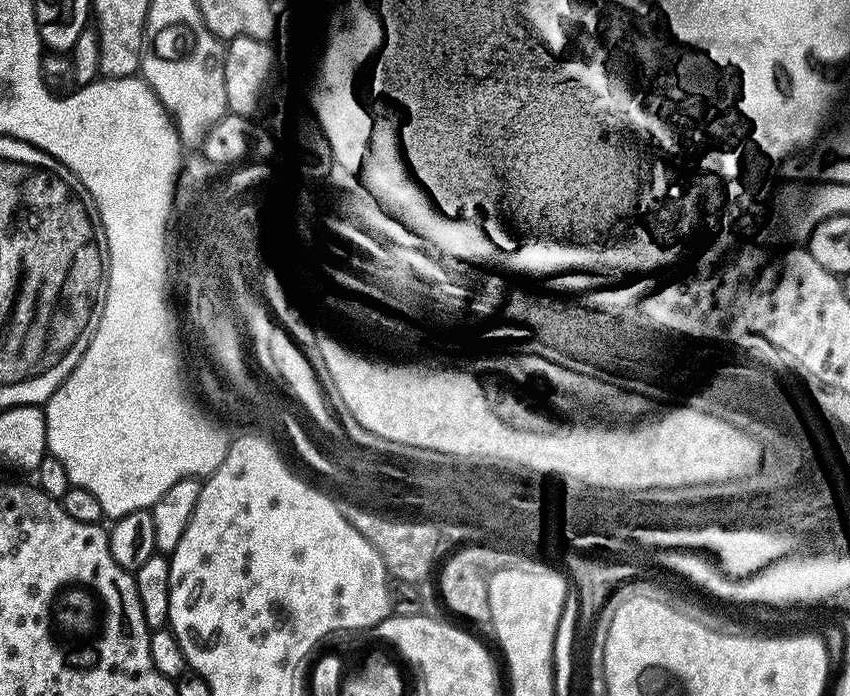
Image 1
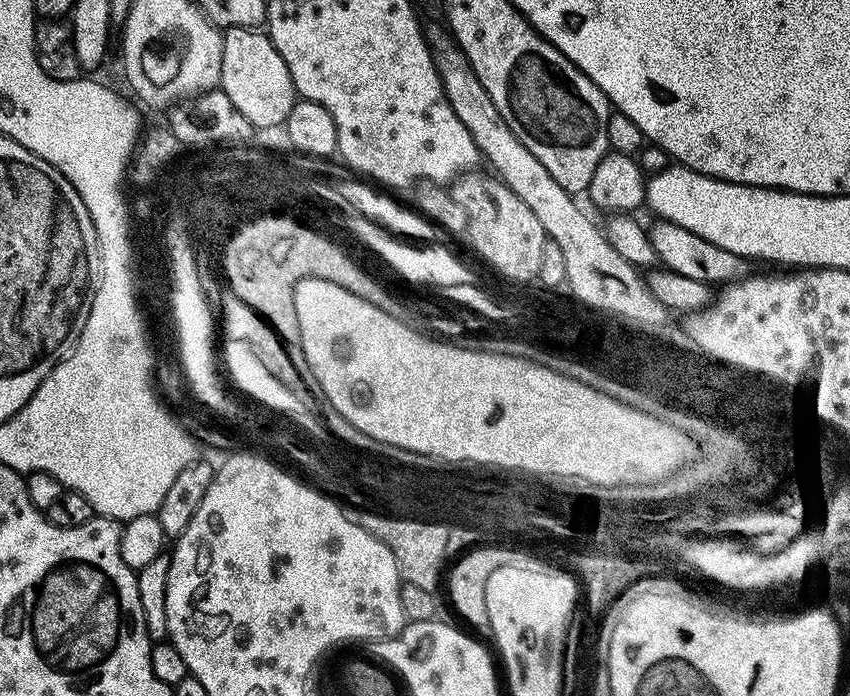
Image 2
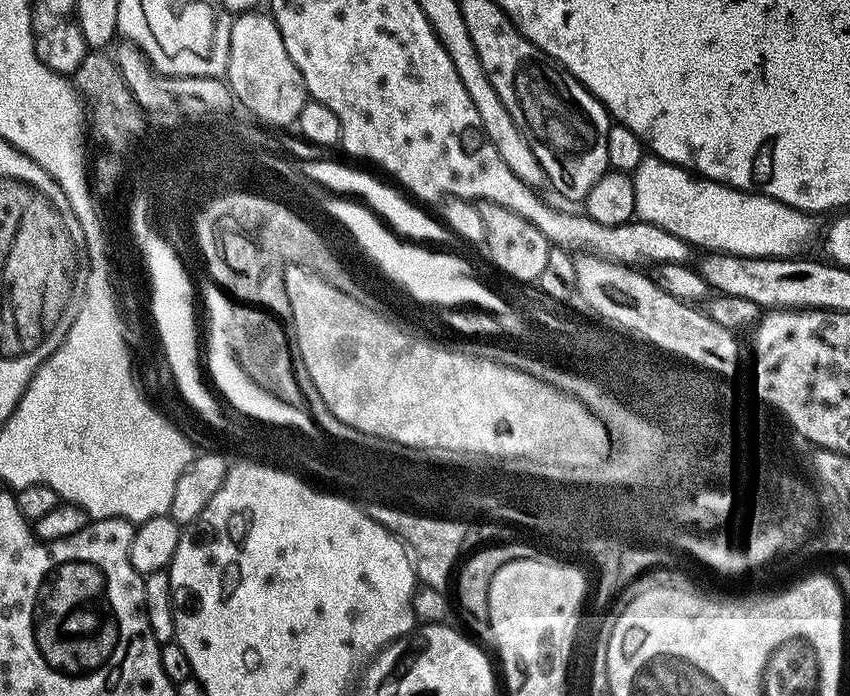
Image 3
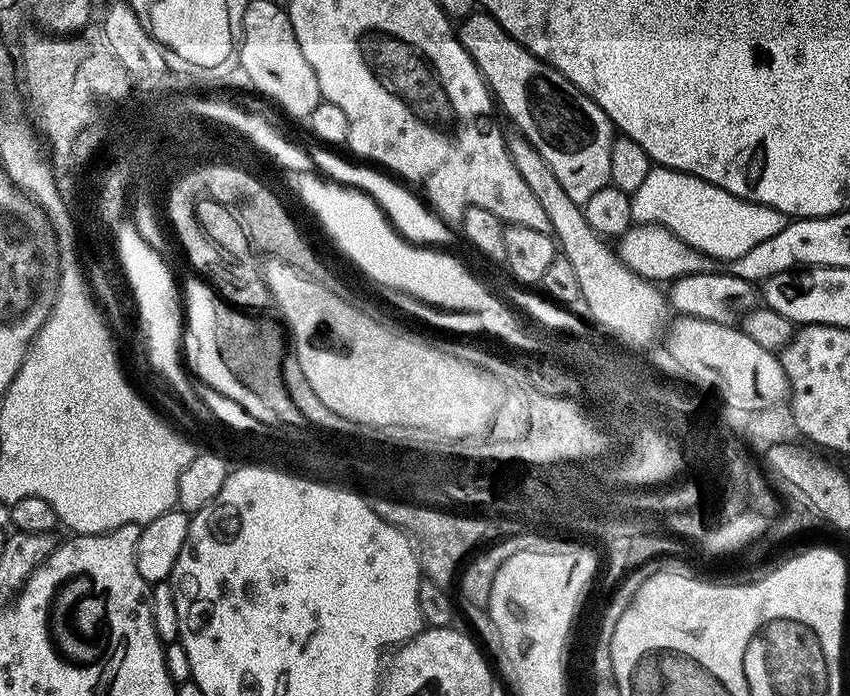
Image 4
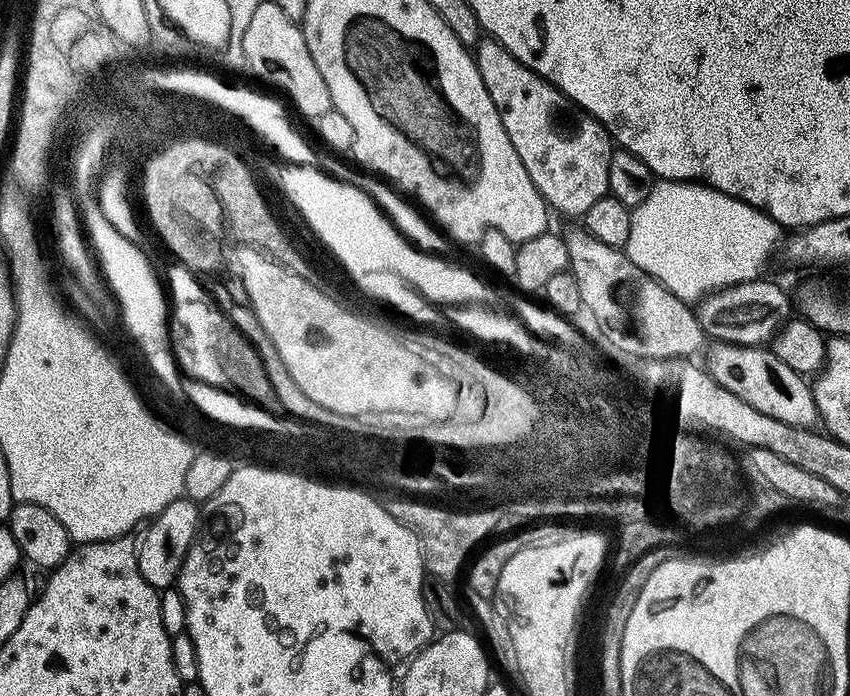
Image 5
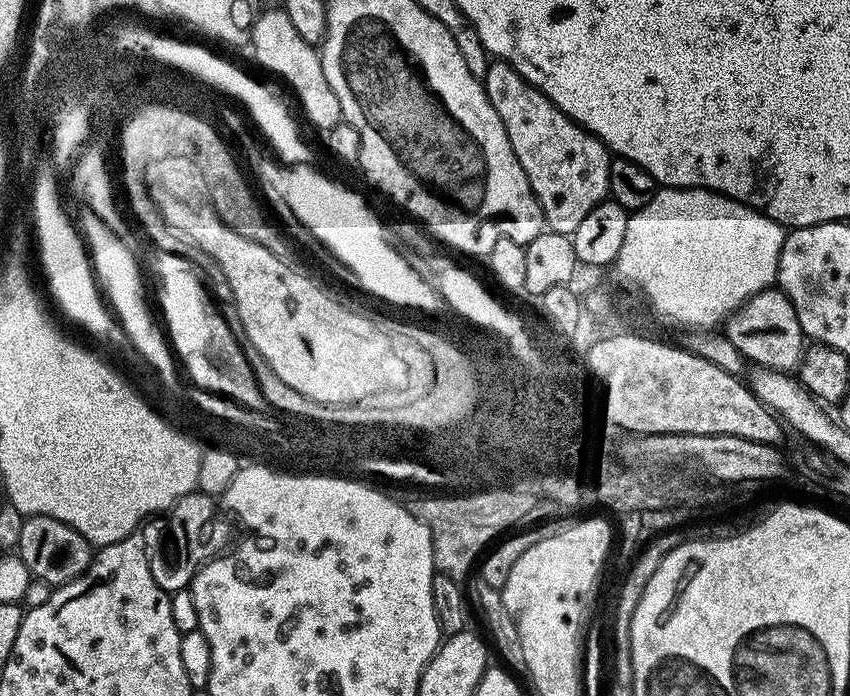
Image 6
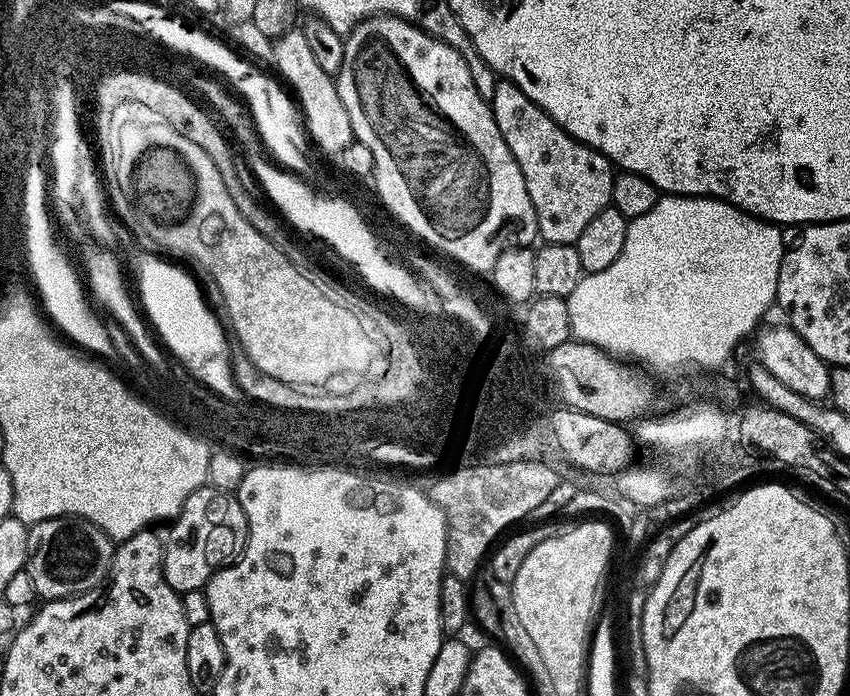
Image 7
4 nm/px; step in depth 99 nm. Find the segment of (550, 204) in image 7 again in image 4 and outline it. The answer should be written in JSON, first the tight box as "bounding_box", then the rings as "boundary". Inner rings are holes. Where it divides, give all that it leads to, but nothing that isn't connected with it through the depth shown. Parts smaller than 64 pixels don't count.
{"bounding_box":[458,10,614,205],"boundary":[[[477,10],[464,17],[458,24],[460,45],[470,54],[470,58],[478,66],[488,91],[494,97],[495,103],[512,119],[517,133],[532,144],[538,154],[554,170],[554,178],[575,204],[583,205],[598,190],[609,187],[610,184],[610,146],[614,139],[614,129],[610,118],[599,108],[588,95],[578,90],[556,68],[551,68],[544,60],[539,60],[529,49],[523,48],[500,23],[486,11]]]}

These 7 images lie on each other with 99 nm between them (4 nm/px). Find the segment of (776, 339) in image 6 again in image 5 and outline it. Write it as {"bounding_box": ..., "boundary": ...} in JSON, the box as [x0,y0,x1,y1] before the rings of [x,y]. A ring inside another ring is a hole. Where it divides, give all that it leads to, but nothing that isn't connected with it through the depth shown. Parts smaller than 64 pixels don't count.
{"bounding_box":[695,278,794,346],"boundary":[[[765,278],[747,280],[719,292],[710,292],[699,301],[695,309],[700,325],[713,341],[726,344],[750,344],[764,346],[788,323],[794,312],[794,304],[776,284]]]}

